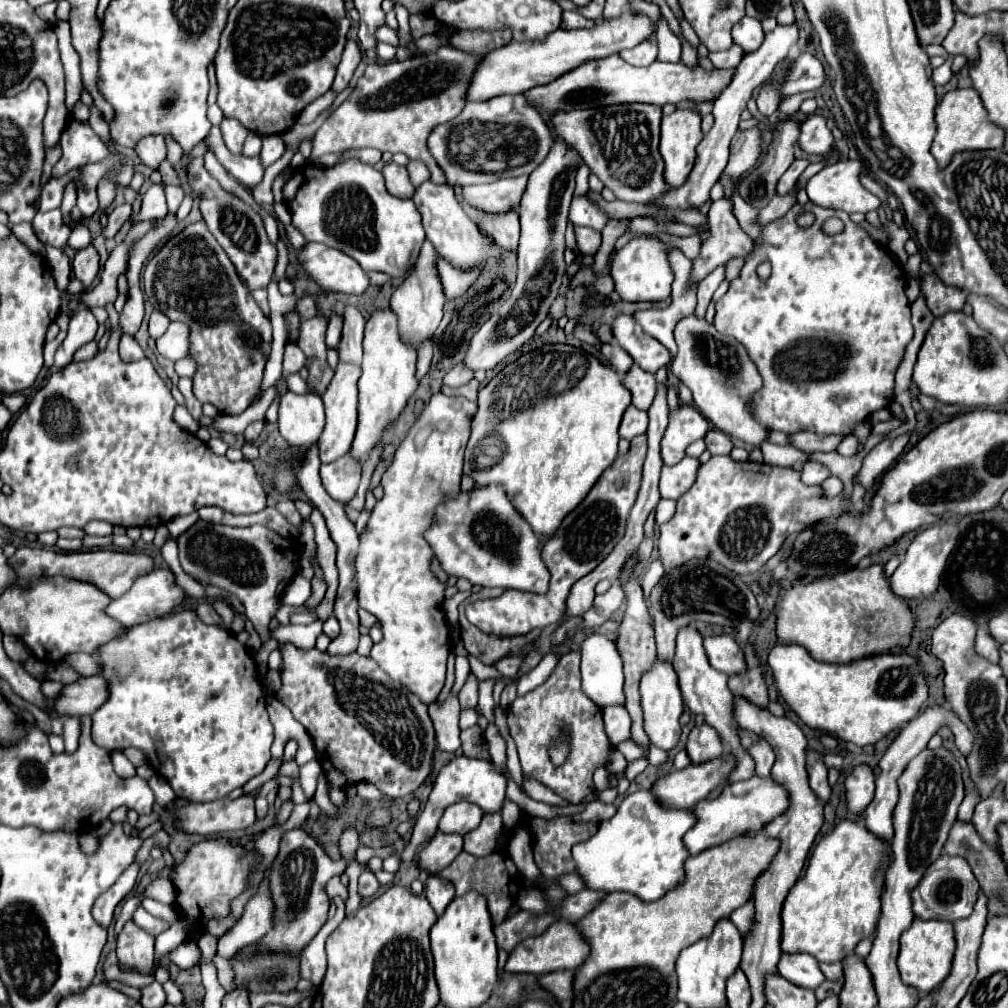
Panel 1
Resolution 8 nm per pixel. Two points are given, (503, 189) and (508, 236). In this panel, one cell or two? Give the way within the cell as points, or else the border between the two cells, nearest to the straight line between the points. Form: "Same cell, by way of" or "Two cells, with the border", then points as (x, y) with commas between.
Two cells, with the border (461, 185), (463, 199), (476, 210), (484, 211), (485, 213), (508, 213), (516, 209)

